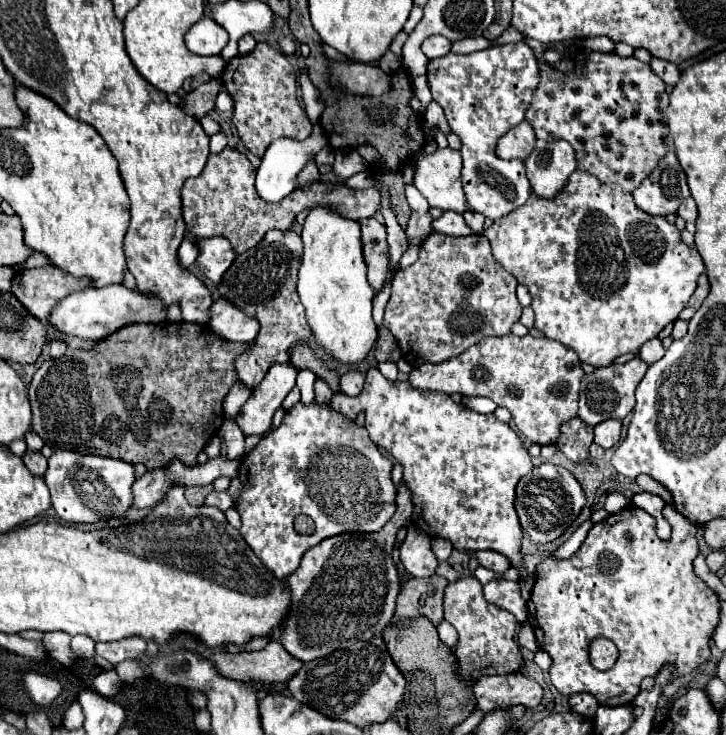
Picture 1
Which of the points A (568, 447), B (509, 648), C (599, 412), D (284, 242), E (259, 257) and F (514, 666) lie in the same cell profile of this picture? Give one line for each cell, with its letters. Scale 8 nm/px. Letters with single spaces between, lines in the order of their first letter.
A
B F
C
D E

